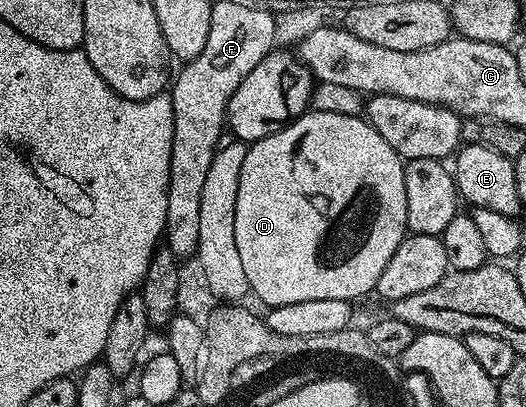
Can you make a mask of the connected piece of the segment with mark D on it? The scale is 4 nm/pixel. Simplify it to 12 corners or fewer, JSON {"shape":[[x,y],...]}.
{"shape":[[307,110],[245,148],[234,232],[267,308],[377,288],[404,160]]}

